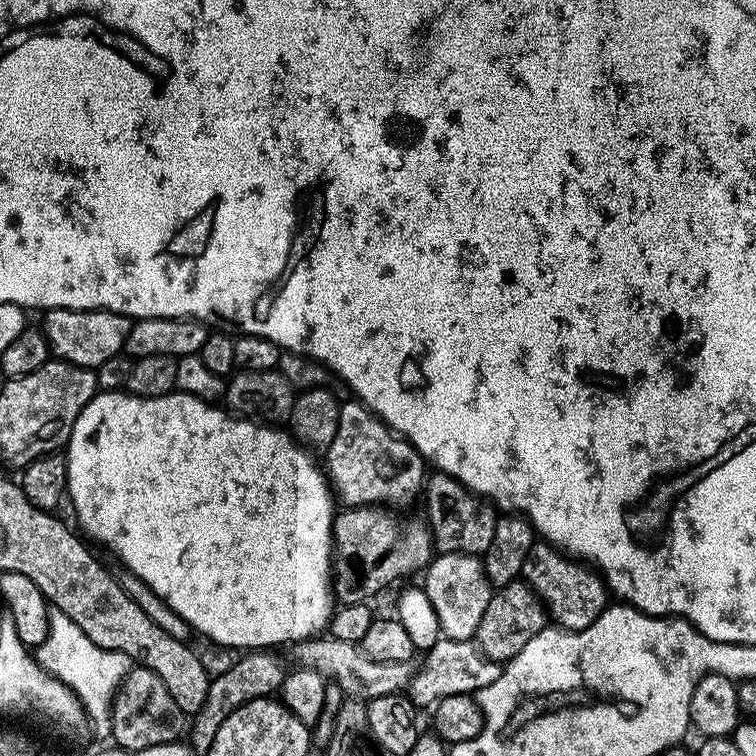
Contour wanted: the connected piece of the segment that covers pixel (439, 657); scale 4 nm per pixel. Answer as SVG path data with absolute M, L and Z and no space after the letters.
M441 638L438 643L427 649L424 661L413 671L412 681L406 689L406 695L417 706L435 706L442 698L450 694L479 694L500 676L501 661L491 660L472 640L449 640Z

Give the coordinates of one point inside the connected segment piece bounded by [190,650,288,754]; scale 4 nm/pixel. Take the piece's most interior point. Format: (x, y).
(258, 674)

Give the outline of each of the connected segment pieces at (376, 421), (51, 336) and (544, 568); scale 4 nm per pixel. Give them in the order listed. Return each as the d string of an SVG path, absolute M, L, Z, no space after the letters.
M355 398L345 399L340 405L338 414L338 434L334 434L334 442L330 442L326 453L326 479L339 503L344 506L374 504L377 506L400 506L408 504L421 495L426 479L426 461L418 454L418 450L403 436L392 431L376 413Z
M49 308L43 313L44 324L42 331L44 337L48 339L49 353L55 359L65 360L74 366L82 366L95 370L106 362L106 358L114 358L124 352L124 343L132 329L132 320L129 317L108 312L105 308Z
M540 538L530 546L522 561L520 579L530 585L544 603L548 619L566 632L586 630L610 607L610 593L603 575L597 569L565 554L561 549Z

